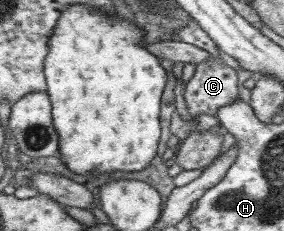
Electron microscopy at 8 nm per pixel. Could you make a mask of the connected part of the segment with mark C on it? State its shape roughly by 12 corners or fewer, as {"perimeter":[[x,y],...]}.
{"perimeter":[[196,20],[177,37],[209,58],[185,84],[190,114],[216,116],[238,99],[238,75]]}

